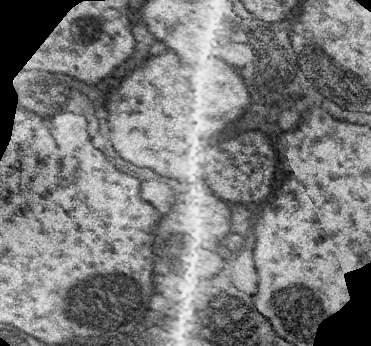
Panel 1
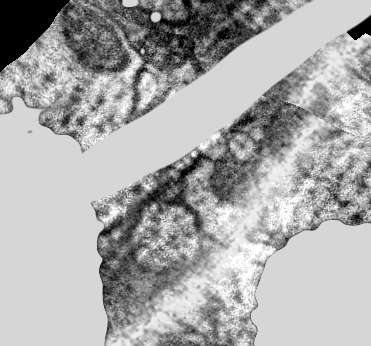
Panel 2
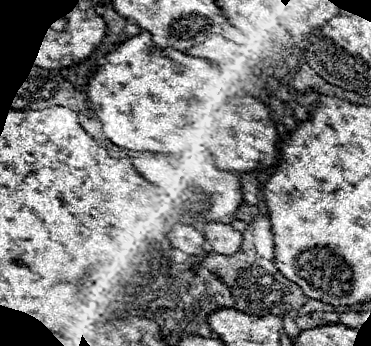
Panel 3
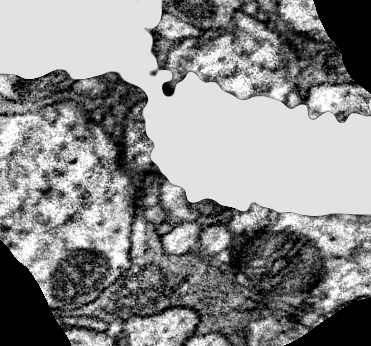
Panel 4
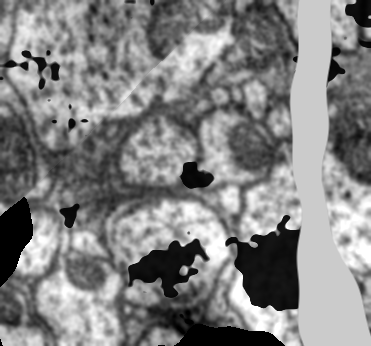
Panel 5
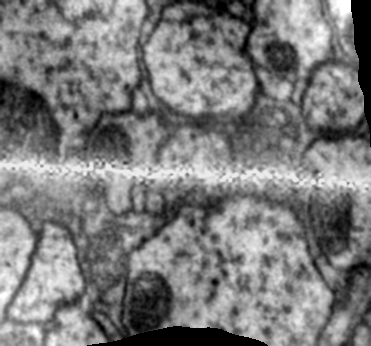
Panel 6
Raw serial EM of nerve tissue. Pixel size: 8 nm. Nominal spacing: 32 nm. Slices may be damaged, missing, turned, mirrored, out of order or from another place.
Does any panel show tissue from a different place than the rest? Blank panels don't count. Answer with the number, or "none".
none

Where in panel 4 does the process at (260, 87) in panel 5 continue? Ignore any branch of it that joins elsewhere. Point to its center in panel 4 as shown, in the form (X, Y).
(182, 236)

